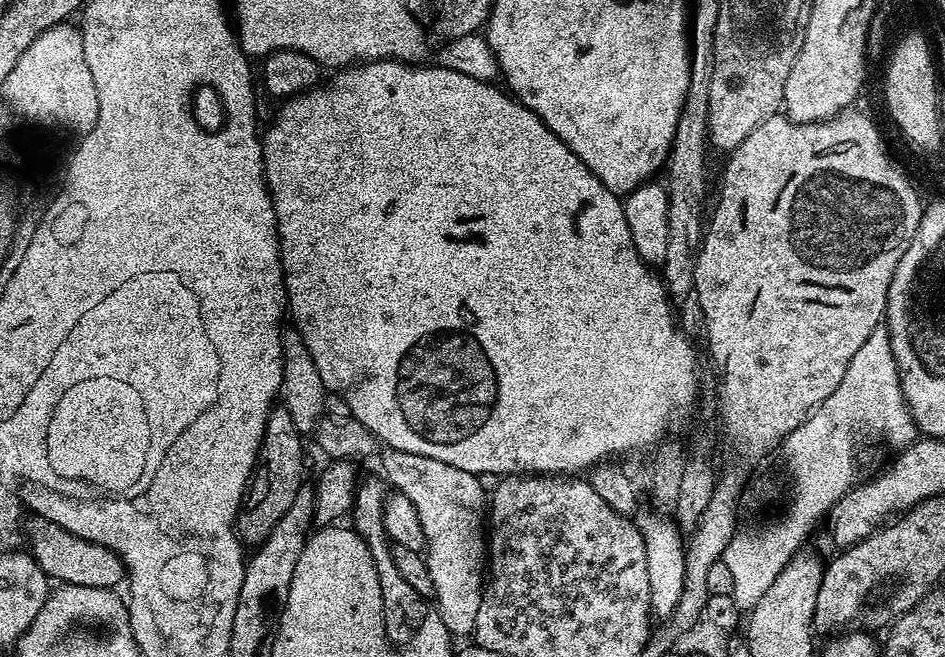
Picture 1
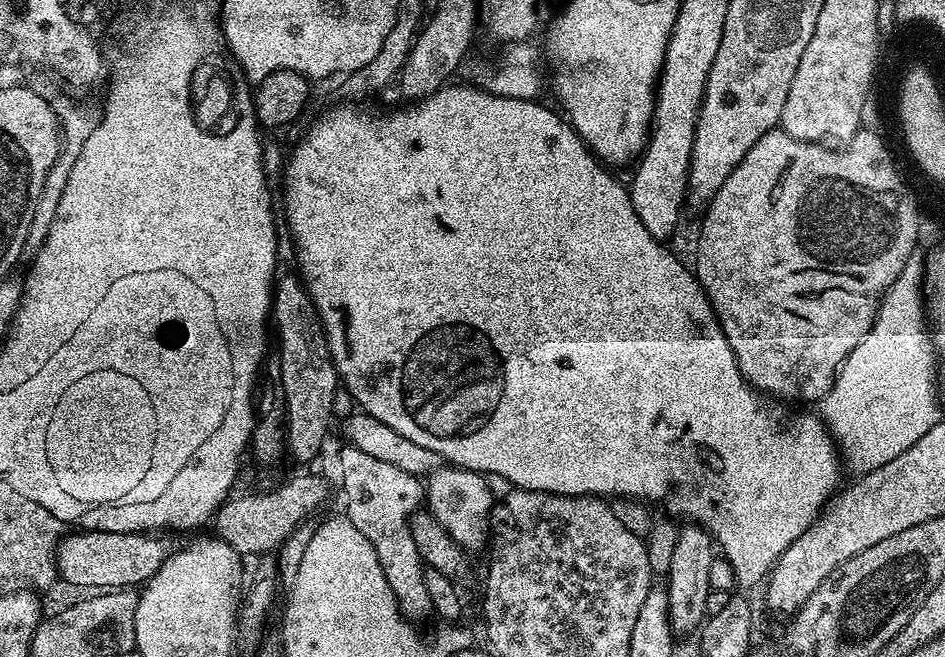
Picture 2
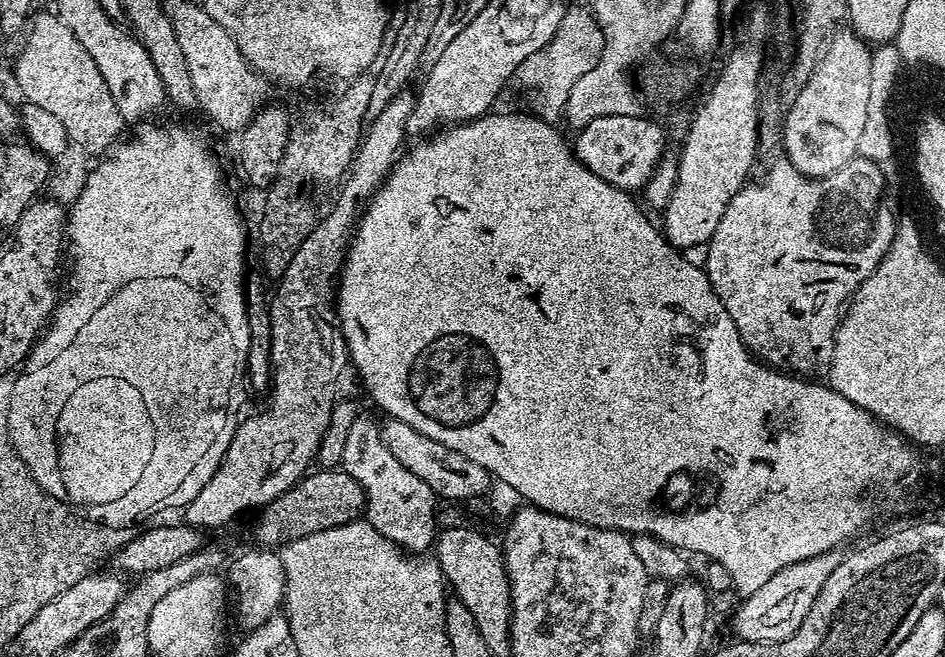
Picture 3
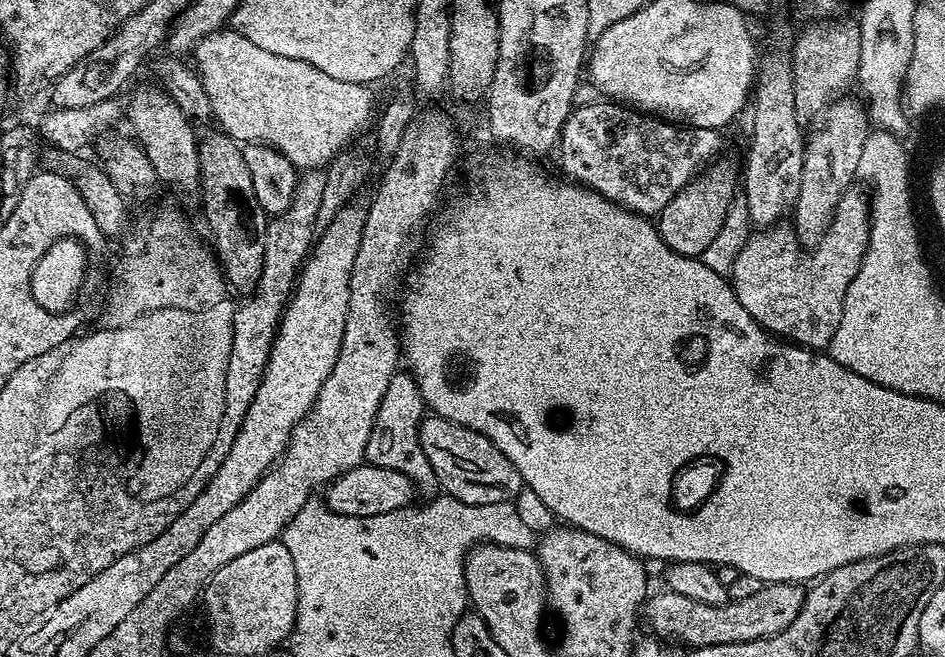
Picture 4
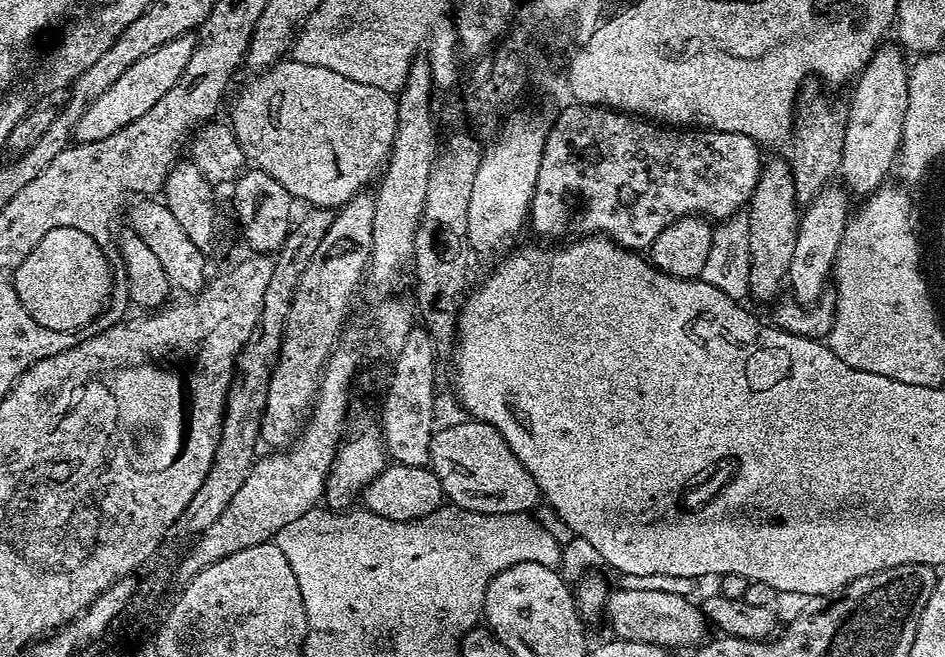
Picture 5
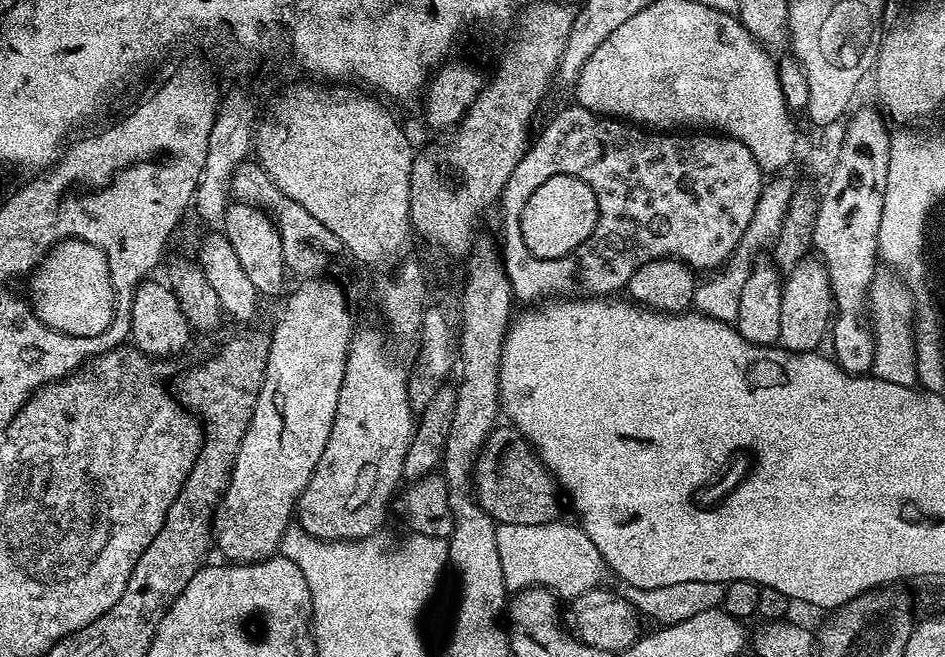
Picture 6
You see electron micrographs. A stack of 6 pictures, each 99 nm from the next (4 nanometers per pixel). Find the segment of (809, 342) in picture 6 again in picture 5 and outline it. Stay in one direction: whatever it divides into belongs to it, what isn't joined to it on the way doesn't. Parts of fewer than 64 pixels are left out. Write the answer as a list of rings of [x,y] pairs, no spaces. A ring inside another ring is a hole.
[[[827,186],[806,205],[808,213],[805,211],[799,217],[797,242],[786,279],[787,287],[792,287],[791,299],[795,303],[811,306],[825,295],[824,287],[827,284],[829,287],[830,277],[836,266],[836,255],[844,237],[844,228],[850,219],[848,199],[849,193],[843,187]]]

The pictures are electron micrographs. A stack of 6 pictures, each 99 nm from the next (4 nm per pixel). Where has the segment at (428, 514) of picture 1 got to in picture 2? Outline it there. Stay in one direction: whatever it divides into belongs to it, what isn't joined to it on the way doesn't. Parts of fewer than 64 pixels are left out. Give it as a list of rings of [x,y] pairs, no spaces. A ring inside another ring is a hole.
[[[442,466],[427,477],[425,499],[427,509],[460,548],[471,552],[487,547],[491,539],[492,509],[496,500],[485,475],[455,466]]]

